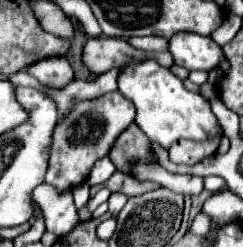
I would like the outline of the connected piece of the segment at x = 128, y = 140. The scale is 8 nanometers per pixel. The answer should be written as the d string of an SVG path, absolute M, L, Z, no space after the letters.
M131 124L115 140L115 144L109 152L109 158L117 166L117 170L125 172L127 170L127 160L133 160L135 156L139 156L141 160L155 160L153 150L151 150L151 142L147 140L147 136L143 136L143 132L139 130L137 124Z

